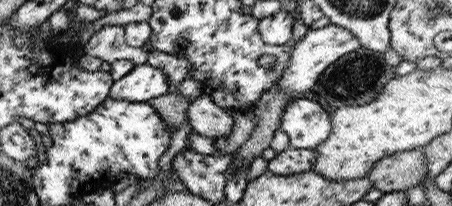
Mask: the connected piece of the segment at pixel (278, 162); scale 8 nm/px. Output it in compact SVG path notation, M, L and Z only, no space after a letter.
M290 148L268 162L267 173L291 176L295 173L311 171L317 161L318 153L314 149Z

